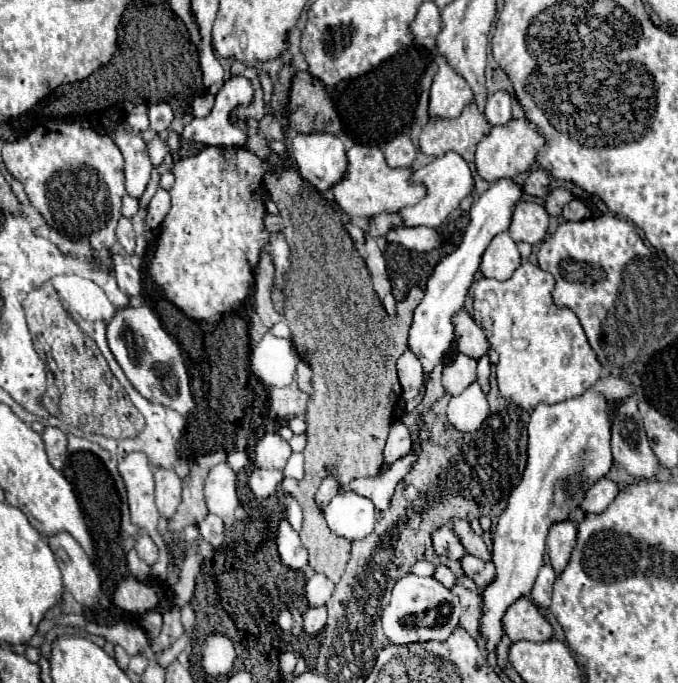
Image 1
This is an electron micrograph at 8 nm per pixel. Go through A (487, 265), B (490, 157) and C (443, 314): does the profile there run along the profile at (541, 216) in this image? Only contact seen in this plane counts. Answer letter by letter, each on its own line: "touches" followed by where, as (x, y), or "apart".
A: touches (511, 237)
B: apart
C: touches (511, 215)

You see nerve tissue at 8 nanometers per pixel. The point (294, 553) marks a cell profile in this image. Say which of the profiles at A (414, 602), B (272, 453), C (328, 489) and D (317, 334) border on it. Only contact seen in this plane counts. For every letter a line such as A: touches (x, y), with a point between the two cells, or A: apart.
A: apart
B: apart
C: apart
D: touches (305, 548)

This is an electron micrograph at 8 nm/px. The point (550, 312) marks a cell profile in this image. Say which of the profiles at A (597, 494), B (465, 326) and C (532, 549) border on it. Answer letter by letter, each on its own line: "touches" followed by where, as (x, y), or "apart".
A: apart
B: touches (482, 329)
C: touches (566, 398)

